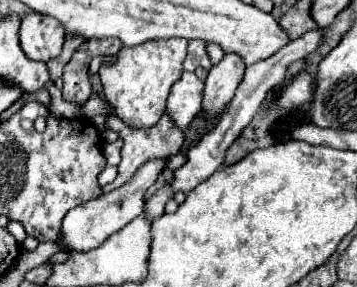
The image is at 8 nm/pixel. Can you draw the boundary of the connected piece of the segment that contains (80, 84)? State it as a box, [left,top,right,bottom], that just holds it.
[62,38,122,104]

